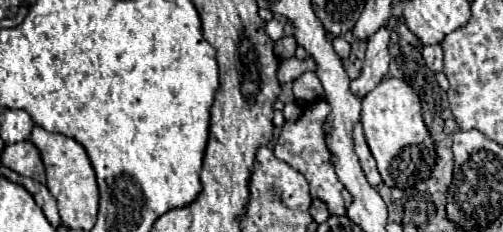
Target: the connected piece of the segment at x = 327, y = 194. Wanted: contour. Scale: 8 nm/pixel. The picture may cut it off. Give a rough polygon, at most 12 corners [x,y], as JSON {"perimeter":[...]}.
{"perimeter":[[325,100],[285,122],[275,156],[299,170],[329,212],[347,212],[331,164]]}

